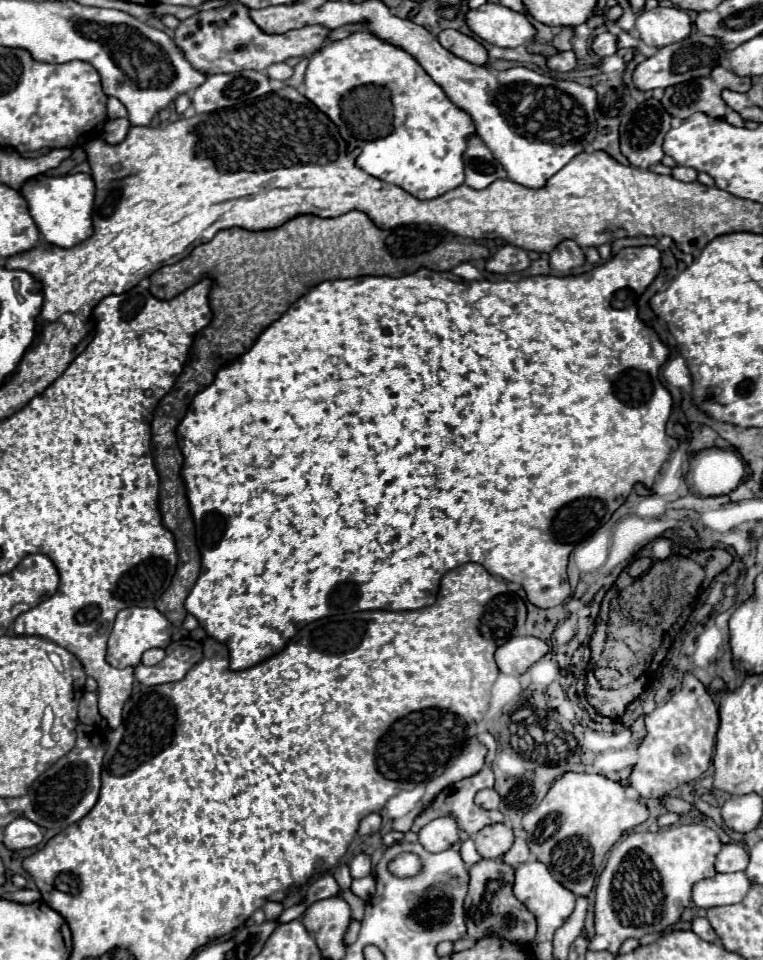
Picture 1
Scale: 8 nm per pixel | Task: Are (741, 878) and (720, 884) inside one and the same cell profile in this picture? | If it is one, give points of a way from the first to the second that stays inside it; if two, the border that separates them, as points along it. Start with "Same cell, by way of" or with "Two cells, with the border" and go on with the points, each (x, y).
Same cell, by way of (731, 887)

